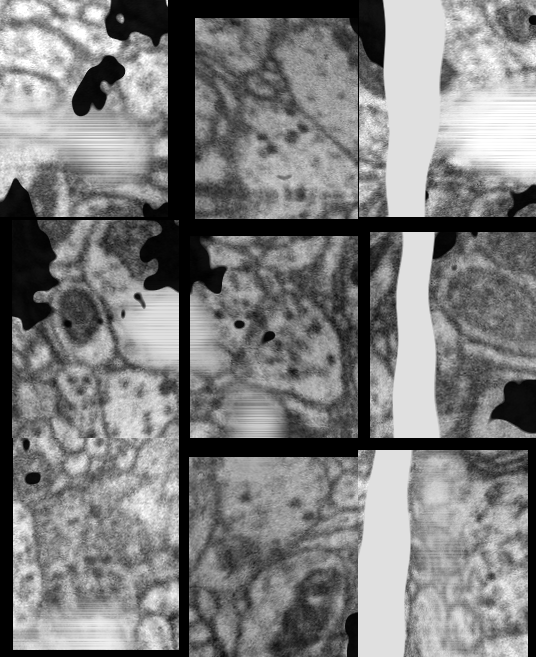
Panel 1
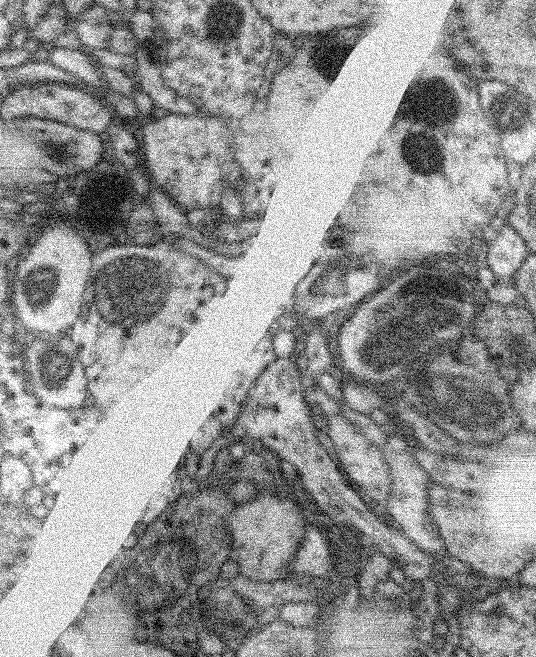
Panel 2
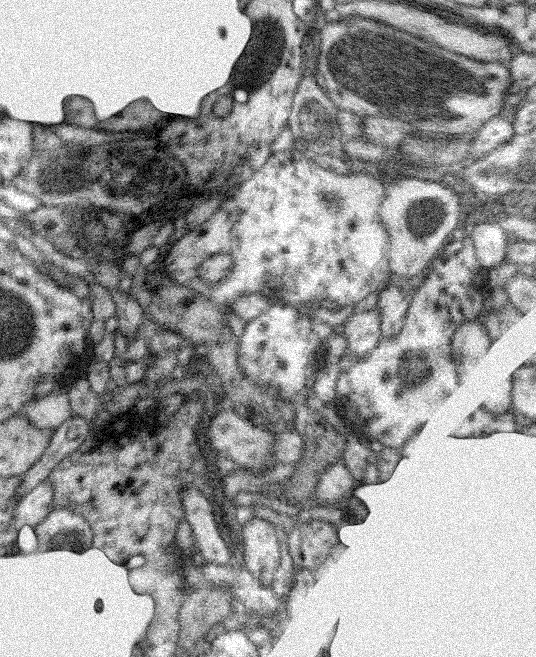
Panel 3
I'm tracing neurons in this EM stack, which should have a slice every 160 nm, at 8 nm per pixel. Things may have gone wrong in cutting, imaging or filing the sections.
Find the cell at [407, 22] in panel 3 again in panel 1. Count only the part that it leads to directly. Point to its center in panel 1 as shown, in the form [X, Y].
[33, 49]

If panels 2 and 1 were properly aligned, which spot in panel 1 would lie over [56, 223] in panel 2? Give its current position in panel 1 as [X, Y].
[31, 164]

